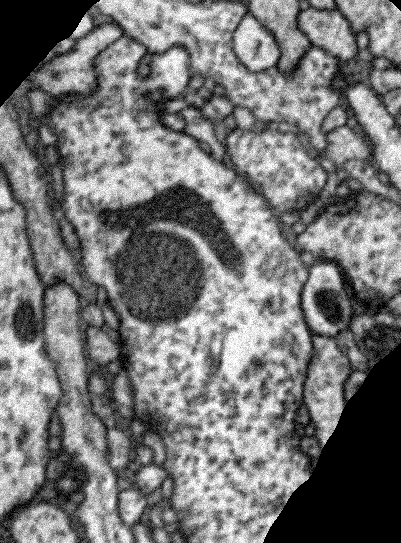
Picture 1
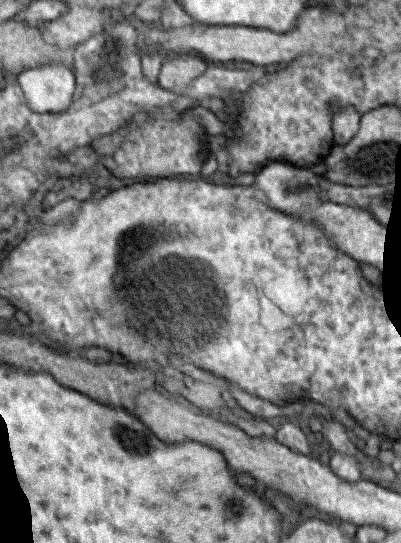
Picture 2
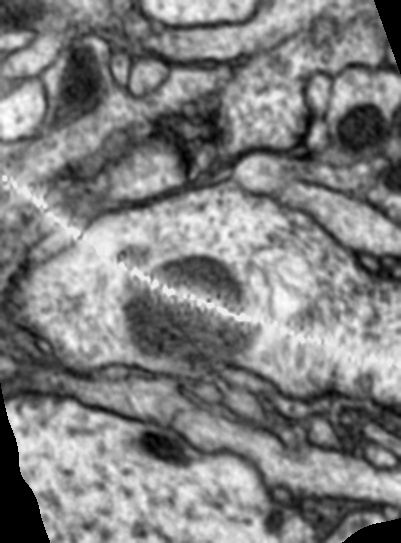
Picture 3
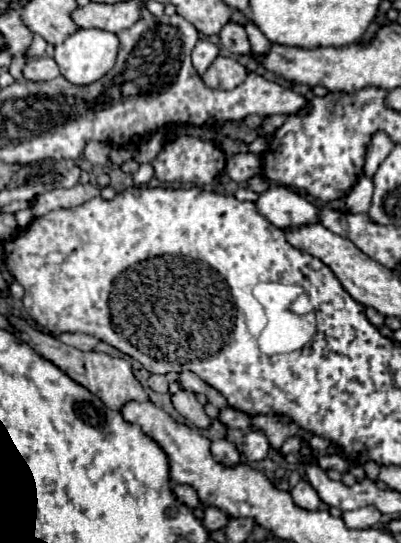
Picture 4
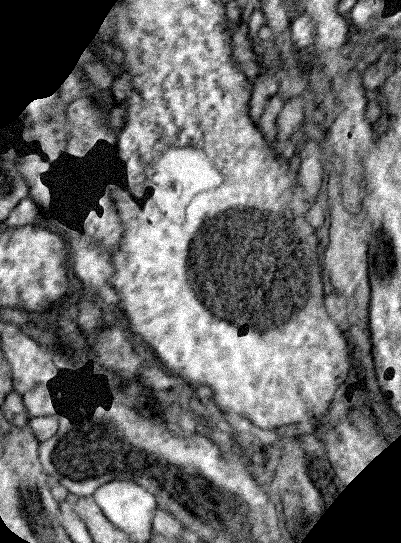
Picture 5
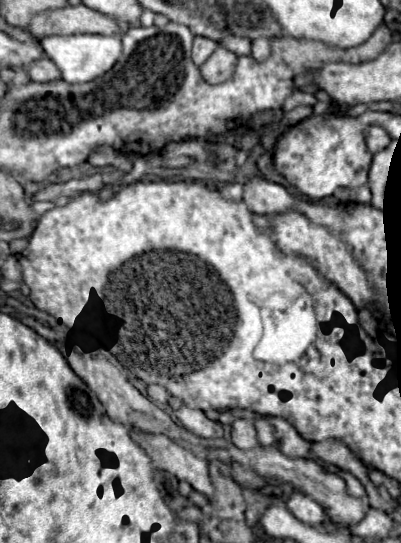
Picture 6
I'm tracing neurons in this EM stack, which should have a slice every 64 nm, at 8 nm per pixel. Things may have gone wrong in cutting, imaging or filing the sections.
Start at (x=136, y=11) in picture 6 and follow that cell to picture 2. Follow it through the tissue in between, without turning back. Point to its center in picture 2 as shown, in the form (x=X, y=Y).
(x=47, y=10)

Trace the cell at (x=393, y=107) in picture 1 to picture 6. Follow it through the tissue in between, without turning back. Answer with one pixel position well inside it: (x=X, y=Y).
(x=241, y=47)

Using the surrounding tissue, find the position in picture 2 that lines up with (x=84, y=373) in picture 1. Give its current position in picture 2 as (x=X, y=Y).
(x=216, y=422)

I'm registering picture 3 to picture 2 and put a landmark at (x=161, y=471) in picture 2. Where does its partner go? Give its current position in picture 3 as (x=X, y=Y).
(x=203, y=483)

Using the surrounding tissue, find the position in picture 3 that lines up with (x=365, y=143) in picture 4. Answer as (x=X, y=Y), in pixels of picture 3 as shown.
(x=304, y=87)

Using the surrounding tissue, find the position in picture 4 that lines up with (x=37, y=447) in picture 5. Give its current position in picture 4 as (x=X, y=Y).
(x=196, y=31)

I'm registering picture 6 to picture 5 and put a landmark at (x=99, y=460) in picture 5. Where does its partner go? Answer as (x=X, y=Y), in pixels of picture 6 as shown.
(x=137, y=72)

